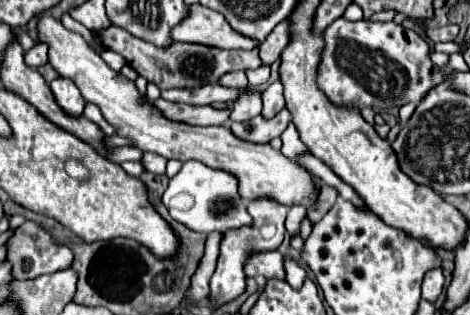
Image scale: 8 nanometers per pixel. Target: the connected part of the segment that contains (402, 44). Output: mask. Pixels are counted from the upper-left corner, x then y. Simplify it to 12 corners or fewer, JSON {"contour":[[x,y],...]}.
{"contour":[[396,23],[324,29],[320,89],[350,107],[420,101],[440,67]]}

